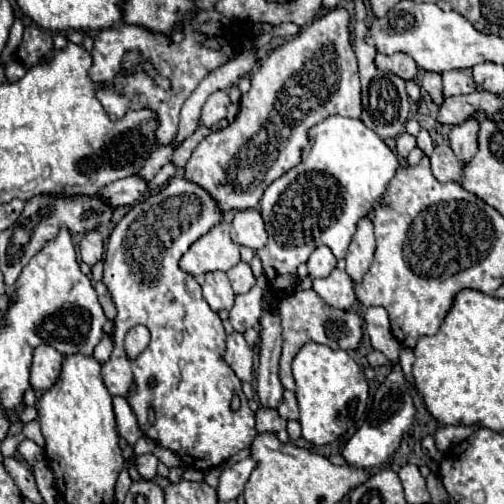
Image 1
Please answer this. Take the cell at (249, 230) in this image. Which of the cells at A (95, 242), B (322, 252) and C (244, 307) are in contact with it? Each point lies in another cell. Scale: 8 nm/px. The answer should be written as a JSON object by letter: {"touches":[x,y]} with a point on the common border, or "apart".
{"A":"apart","B":"apart","C":"apart"}

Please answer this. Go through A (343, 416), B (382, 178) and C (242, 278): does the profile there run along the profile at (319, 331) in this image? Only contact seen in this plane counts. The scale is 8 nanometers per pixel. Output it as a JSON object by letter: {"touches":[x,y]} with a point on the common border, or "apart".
{"A":{"touches":[301,348]},"B":{"touches":[285,296]},"C":"apart"}

